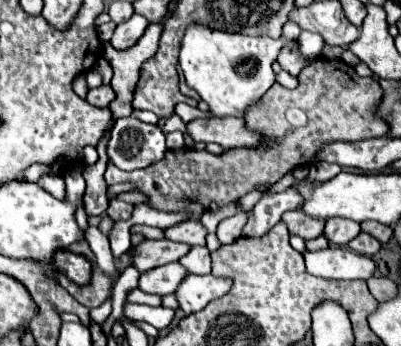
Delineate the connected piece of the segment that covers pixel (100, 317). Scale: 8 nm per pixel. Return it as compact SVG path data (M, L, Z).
M108 299L108 303L104 303L104 305L100 305L98 309L92 309L92 311L90 311L92 321L96 321L98 325L102 325L102 323L110 317L110 313L112 313L112 301L110 301L110 299Z

